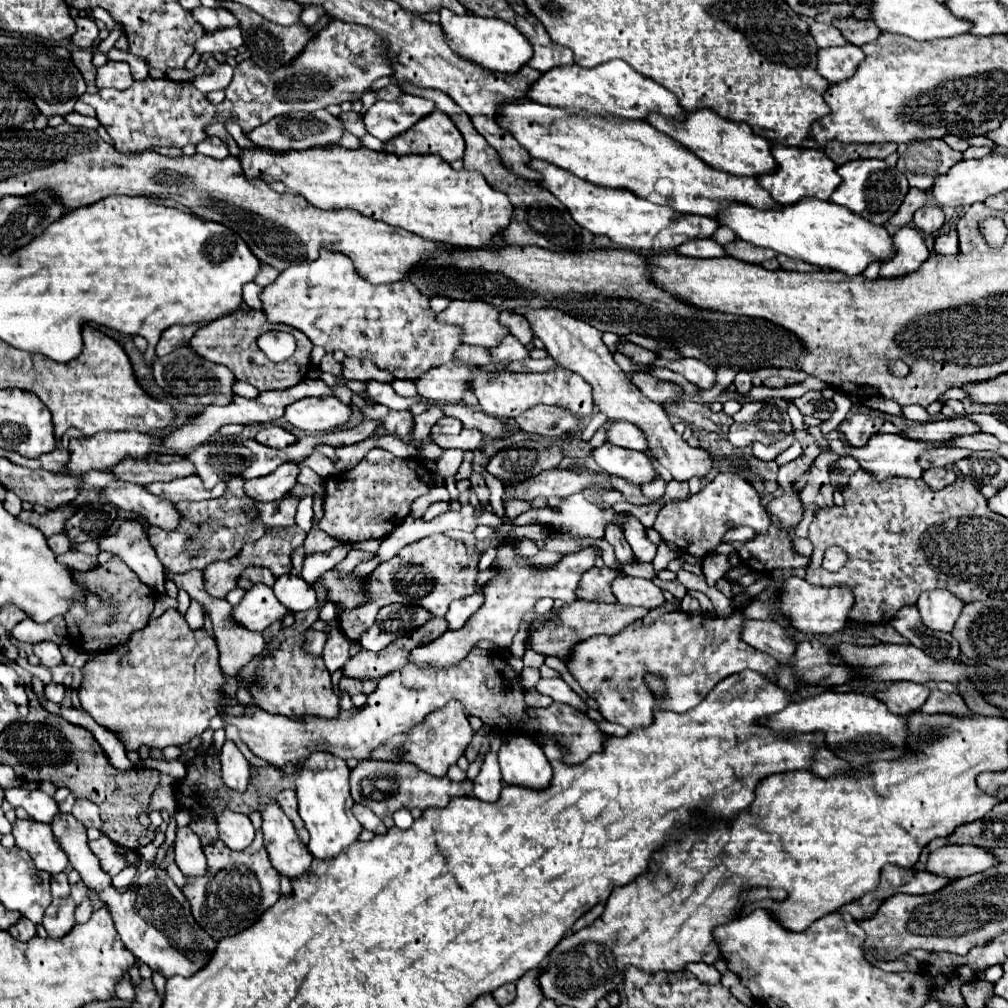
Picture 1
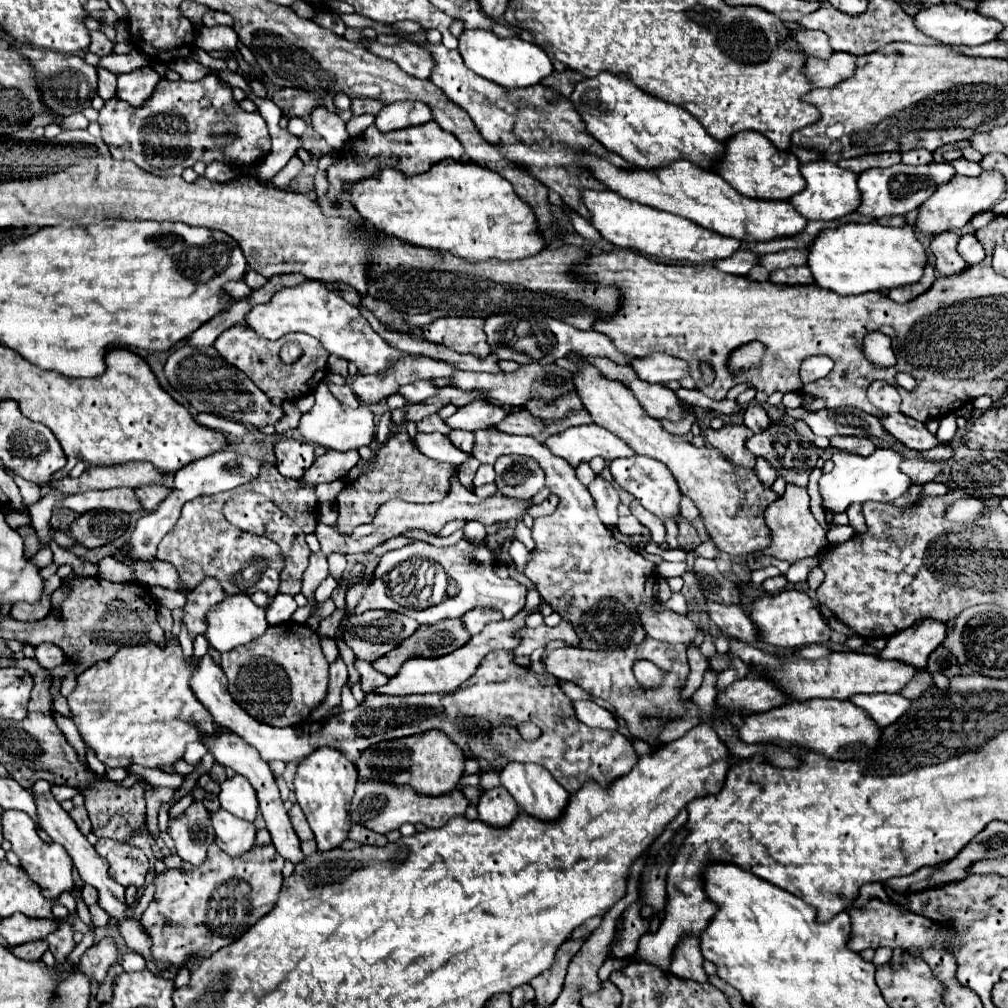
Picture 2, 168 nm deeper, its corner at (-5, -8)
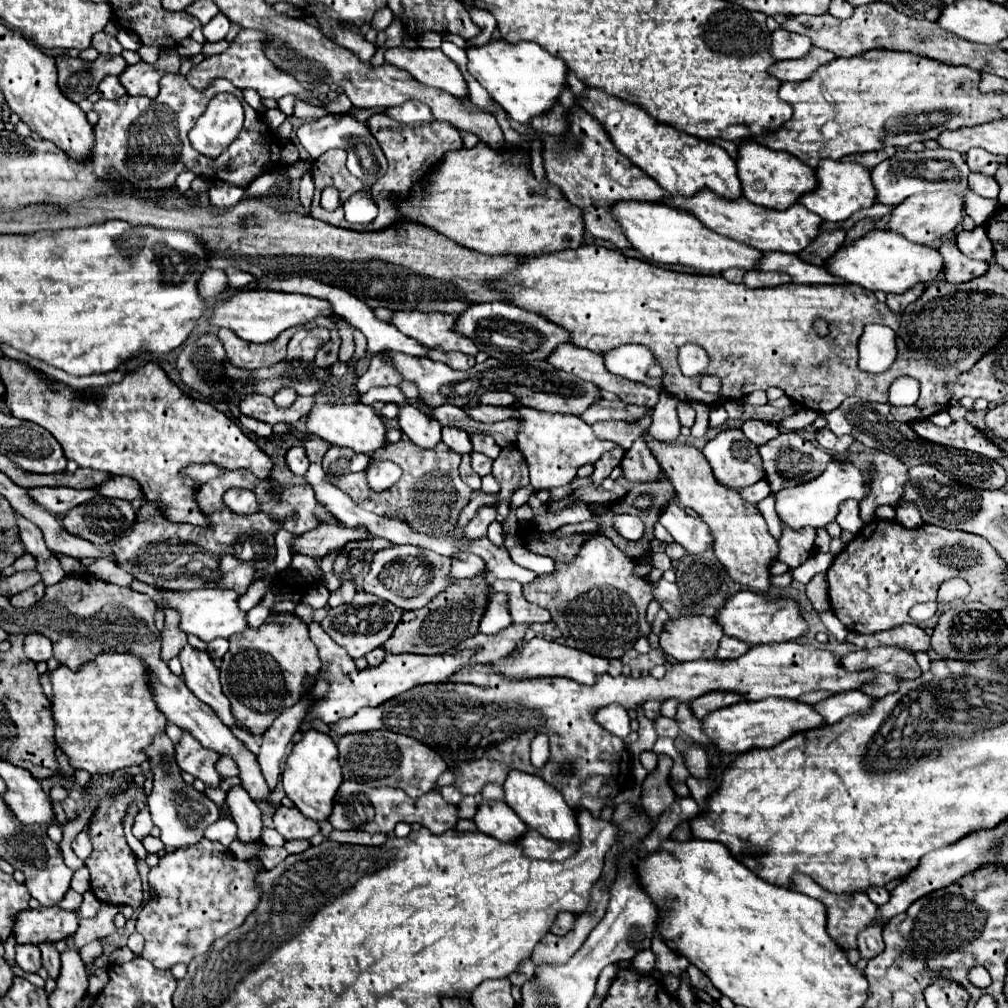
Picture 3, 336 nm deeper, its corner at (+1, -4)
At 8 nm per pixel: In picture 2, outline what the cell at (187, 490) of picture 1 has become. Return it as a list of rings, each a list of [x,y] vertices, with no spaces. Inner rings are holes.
[[[143,485],[137,489],[137,495],[139,495],[145,511],[155,511],[159,507],[159,503],[163,503],[163,499],[167,499],[171,493],[173,493],[173,489],[163,487],[163,485]]]

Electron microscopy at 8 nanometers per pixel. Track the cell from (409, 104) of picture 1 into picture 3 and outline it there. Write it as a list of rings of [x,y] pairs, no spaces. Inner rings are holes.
[[[407,101],[399,107],[391,107],[387,109],[387,115],[391,115],[393,119],[397,121],[403,121],[403,123],[427,123],[427,121],[433,121],[433,115],[431,115],[431,109],[425,105],[425,103],[415,103],[415,101]]]

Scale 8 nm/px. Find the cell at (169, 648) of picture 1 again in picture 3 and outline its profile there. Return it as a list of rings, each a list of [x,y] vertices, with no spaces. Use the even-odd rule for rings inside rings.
[[[103,653],[95,661],[83,665],[79,671],[59,667],[51,673],[53,699],[51,713],[55,721],[55,745],[67,755],[73,769],[83,769],[89,775],[113,775],[119,769],[141,765],[145,761],[143,749],[151,739],[165,731],[165,715],[157,709],[147,687],[147,669],[143,661],[129,653]]]

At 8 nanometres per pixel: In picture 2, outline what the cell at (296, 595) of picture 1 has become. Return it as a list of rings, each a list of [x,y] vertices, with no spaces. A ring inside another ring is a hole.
[[[277,593],[273,603],[267,607],[267,621],[269,625],[281,625],[291,619],[291,615],[297,611],[297,603],[291,595]]]

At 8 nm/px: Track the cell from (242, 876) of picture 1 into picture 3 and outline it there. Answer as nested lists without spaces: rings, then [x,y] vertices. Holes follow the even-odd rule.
[[[203,839],[195,847],[181,847],[161,857],[159,865],[149,871],[149,885],[159,893],[159,899],[151,899],[137,917],[137,933],[145,939],[141,957],[151,961],[157,969],[171,969],[177,963],[189,963],[193,957],[203,955],[215,939],[227,935],[235,927],[241,927],[261,899],[259,885],[255,885],[255,875],[261,871],[259,867],[259,859],[239,861],[229,853],[229,849],[209,839]]]

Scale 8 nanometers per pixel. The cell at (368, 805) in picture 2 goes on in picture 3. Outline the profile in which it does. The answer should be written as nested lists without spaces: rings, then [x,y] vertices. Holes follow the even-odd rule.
[[[343,781],[337,795],[335,807],[331,811],[329,823],[339,831],[367,831],[367,833],[389,833],[397,823],[419,823],[433,833],[443,833],[453,829],[457,823],[457,807],[443,801],[441,793],[429,791],[419,799],[411,799],[405,791],[393,787],[369,787],[355,781]]]

